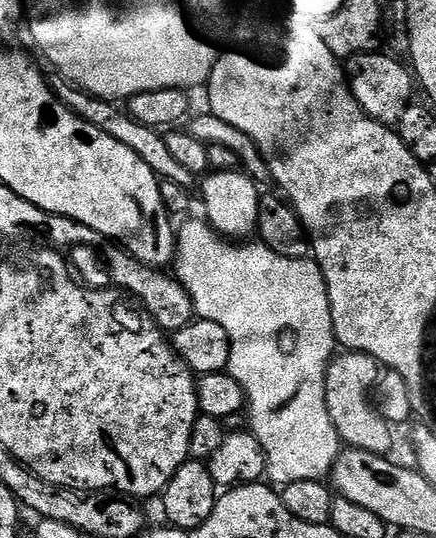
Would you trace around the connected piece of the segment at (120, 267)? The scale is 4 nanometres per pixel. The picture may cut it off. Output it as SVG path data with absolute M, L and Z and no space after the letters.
M111 242L106 245L105 261L111 274L111 283L120 293L134 298L141 305L144 312L151 317L164 334L174 334L185 330L196 319L195 307L189 294L181 287L174 275L164 274L160 269L149 268L140 260L133 258L124 248Z

